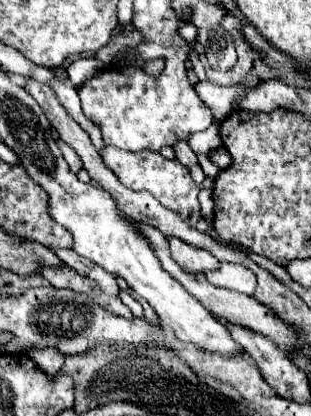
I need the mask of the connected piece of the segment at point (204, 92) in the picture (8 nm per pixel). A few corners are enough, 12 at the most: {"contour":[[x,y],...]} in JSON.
{"contour":[[251,69],[239,85],[197,83],[195,91],[221,123],[263,79]]}

